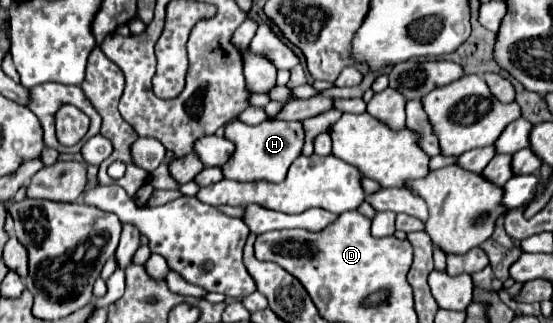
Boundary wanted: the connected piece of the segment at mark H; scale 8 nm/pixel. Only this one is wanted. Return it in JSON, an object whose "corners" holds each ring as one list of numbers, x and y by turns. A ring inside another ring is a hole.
{"corners":[[232,120,224,126,224,138,234,142,234,154,232,158,222,166,222,174,226,180,236,180,236,182,258,182,258,180,266,180,266,182,282,182,286,178,286,172,290,168,290,164,300,156,302,152,302,144,304,144,304,130,300,122,282,122,282,120,268,120,262,122,258,126,248,126,240,120]]}

